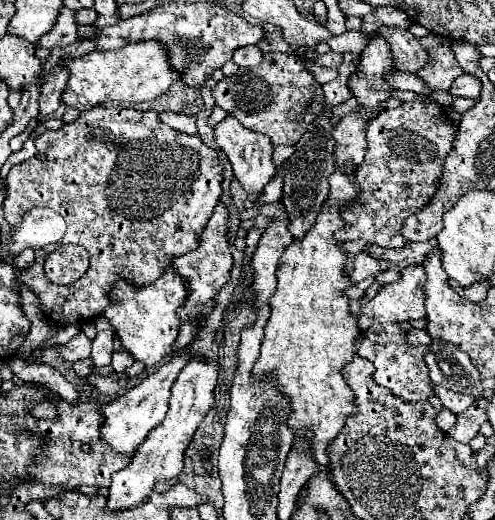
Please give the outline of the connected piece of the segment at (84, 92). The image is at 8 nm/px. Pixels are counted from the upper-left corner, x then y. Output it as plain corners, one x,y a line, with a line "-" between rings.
158,41
132,43
128,47
114,51
92,51
78,59
66,59
64,67
68,69
70,77
66,89
62,91
60,101
66,107
76,107
78,111
88,111
90,107
102,105
108,99
124,103
152,101
158,95
166,93
170,85
180,79
168,63
166,47

